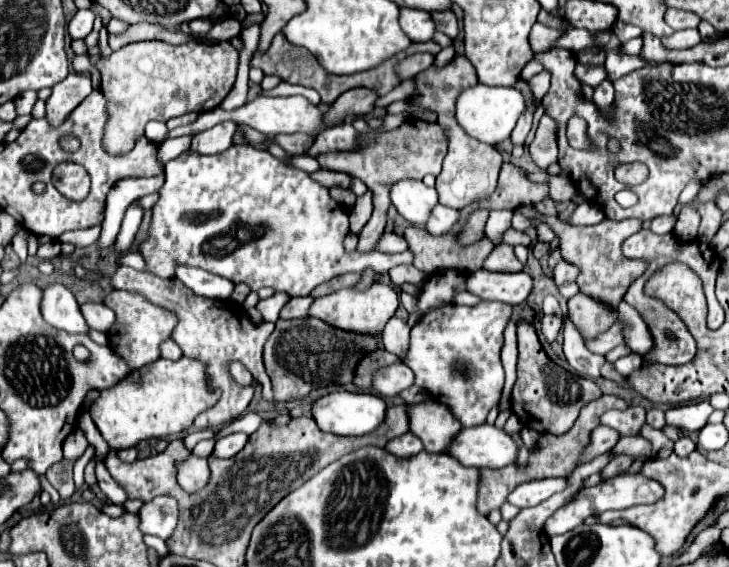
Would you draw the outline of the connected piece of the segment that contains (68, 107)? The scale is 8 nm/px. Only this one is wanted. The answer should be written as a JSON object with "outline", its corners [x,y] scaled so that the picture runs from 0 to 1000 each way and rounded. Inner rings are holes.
{"outline":[[[93,132],[85,146],[71,153],[71,168],[63,178],[63,210],[71,224],[85,220],[96,199],[126,164],[123,136]]]}

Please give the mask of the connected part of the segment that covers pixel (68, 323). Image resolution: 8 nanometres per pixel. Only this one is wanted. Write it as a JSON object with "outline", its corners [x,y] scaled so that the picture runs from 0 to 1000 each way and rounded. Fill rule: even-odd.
{"outline":[[[66,503],[58,510],[58,559],[77,580],[93,587],[121,587],[121,573],[96,510],[88,503]]]}

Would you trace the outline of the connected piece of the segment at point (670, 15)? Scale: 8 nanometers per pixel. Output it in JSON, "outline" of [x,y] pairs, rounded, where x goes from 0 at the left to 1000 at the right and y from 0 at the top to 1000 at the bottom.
{"outline":[[[916,16],[911,26],[911,37],[922,48],[922,51],[944,51],[944,48],[957,48],[960,30],[949,19],[936,19],[936,16]]]}

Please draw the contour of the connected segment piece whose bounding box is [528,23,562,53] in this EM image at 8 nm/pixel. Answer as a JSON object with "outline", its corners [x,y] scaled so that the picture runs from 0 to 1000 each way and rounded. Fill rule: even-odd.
{"outline":[[[735,41],[730,48],[730,58],[724,62],[724,72],[727,72],[727,83],[741,93],[741,90],[749,90],[765,65],[771,62],[771,55],[760,55],[760,51],[752,51],[746,48],[743,41]]]}

